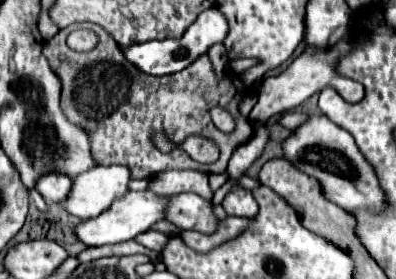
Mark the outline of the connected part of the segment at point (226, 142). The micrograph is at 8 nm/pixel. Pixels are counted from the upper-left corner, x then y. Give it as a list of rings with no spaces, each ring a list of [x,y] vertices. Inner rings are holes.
[[[79,23],[59,31],[53,39],[45,41],[43,55],[49,59],[55,75],[61,79],[61,109],[65,111],[65,117],[71,123],[77,123],[77,127],[85,127],[85,131],[89,131],[93,159],[97,159],[97,163],[101,165],[125,165],[129,167],[133,179],[155,179],[167,169],[197,169],[205,173],[223,173],[227,169],[231,153],[253,137],[251,123],[241,117],[237,109],[239,101],[247,95],[247,85],[233,73],[225,73],[225,77],[217,81],[207,55],[201,55],[201,59],[191,63],[185,71],[173,75],[143,75],[123,57],[123,51],[113,41],[113,37],[105,33],[99,25],[91,23]],[[75,29],[93,31],[99,37],[95,49],[87,53],[71,51],[65,39]],[[59,55],[65,55],[67,59],[61,61]],[[215,105],[223,107],[233,115],[235,129],[231,133],[223,133],[213,125],[209,109]],[[153,131],[165,133],[175,147],[169,153],[161,153],[151,139]],[[189,135],[201,135],[205,139],[211,139],[219,147],[219,159],[209,165],[193,161],[181,149],[181,143]]]

